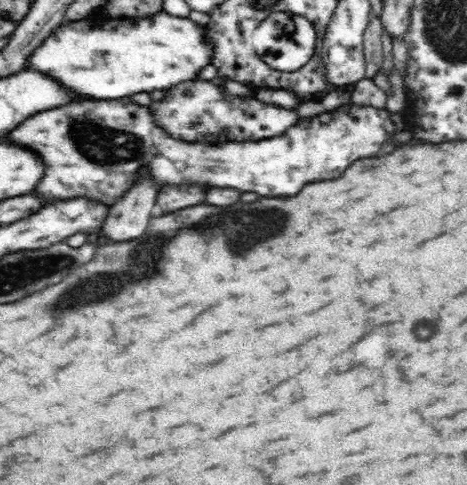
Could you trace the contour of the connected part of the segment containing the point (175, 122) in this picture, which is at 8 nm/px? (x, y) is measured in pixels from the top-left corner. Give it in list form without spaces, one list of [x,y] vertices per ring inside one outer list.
[[[189,78],[178,81],[166,90],[162,101],[152,102],[156,124],[166,125],[169,135],[175,140],[195,141],[195,137],[203,137],[203,133],[215,133],[220,127],[230,131],[230,141],[257,141],[278,136],[297,121],[294,110],[263,105],[253,97],[231,97],[229,93],[221,96],[215,85],[205,80]]]

